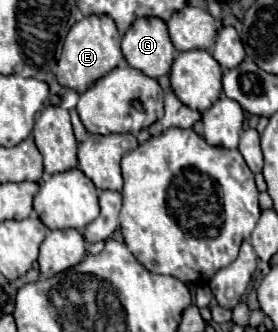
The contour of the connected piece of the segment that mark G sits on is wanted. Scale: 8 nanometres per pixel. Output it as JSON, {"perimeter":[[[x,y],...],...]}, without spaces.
{"perimeter":[[[156,16],[134,20],[122,38],[122,54],[132,68],[150,78],[168,74],[174,60],[174,46],[168,38],[166,24]]]}

